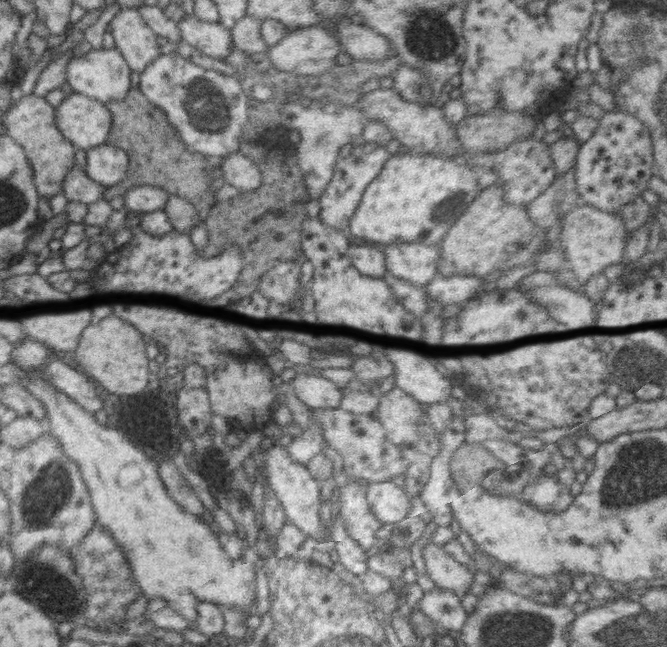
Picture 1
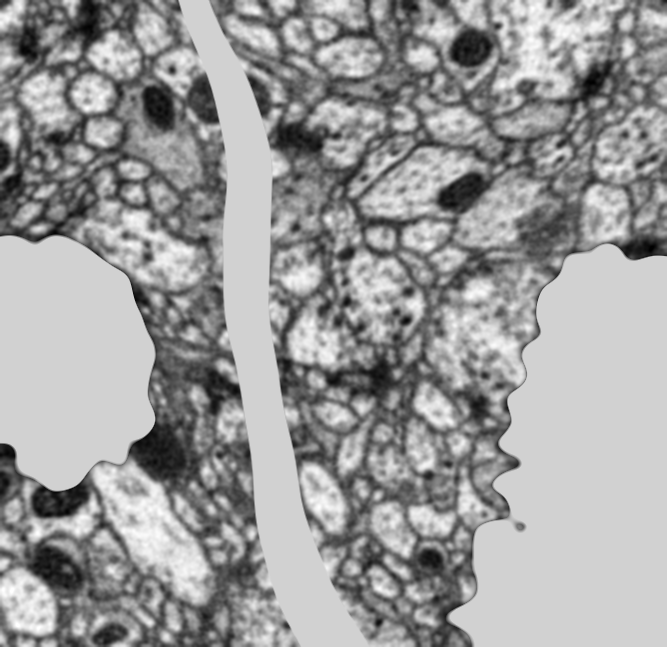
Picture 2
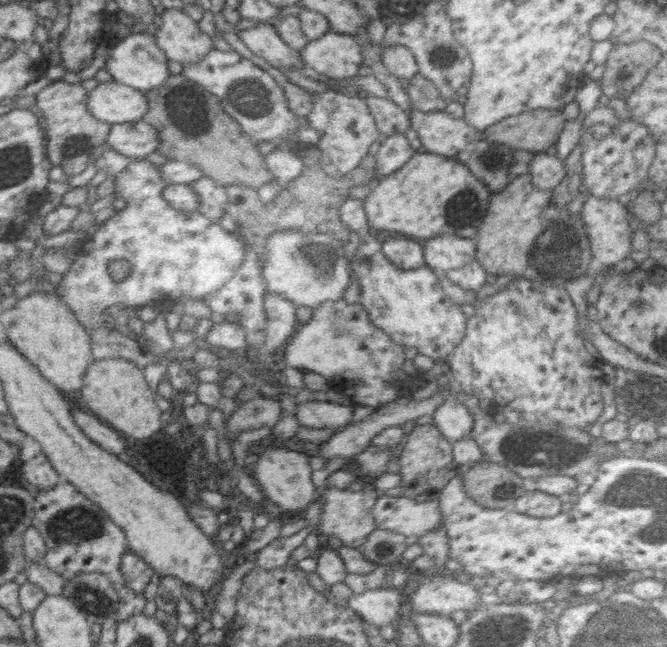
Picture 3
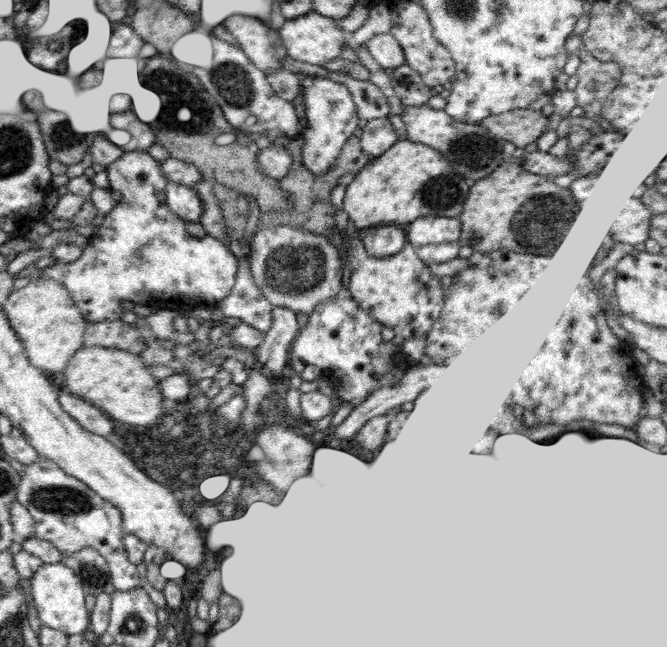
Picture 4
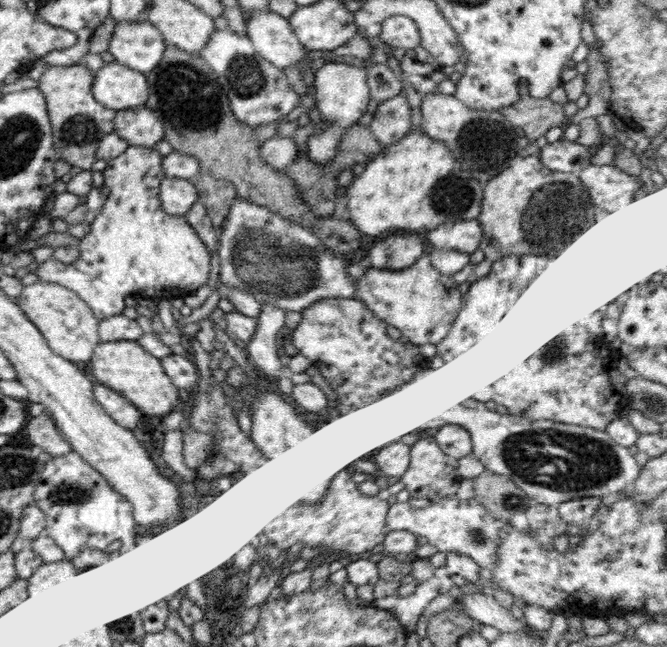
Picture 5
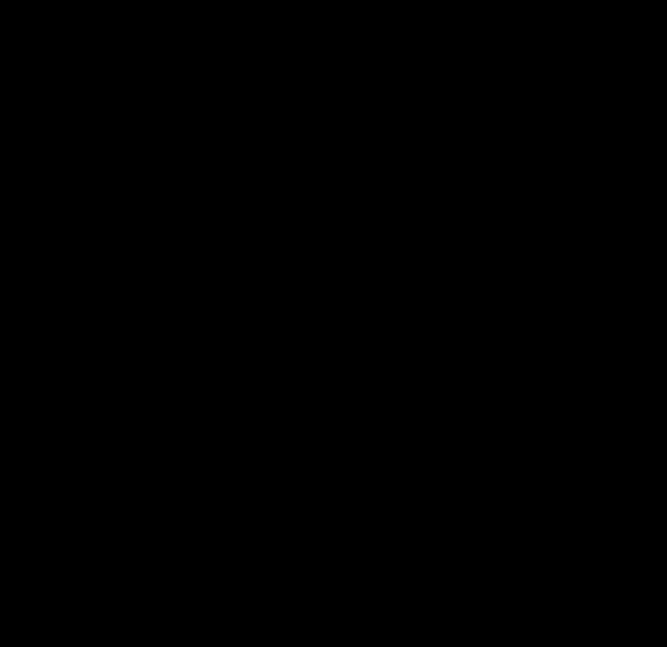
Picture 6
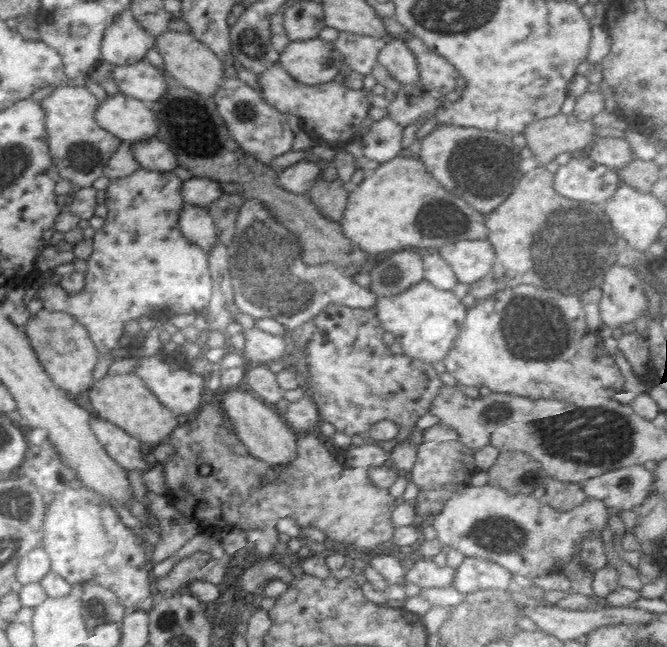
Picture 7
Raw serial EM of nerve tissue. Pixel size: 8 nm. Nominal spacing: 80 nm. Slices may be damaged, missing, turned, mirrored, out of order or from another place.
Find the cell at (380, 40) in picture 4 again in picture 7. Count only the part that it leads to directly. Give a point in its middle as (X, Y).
(396, 56)

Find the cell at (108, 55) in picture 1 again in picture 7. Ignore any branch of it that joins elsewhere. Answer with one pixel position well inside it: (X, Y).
(143, 81)

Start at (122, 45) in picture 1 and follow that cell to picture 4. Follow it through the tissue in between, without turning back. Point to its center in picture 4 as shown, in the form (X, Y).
(167, 29)

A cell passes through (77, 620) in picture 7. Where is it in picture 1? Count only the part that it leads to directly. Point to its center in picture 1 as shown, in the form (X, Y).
(24, 634)

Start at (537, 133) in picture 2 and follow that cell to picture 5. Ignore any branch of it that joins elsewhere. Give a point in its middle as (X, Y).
(535, 116)

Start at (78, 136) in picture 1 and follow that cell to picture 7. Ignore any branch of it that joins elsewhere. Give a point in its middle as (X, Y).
(128, 118)

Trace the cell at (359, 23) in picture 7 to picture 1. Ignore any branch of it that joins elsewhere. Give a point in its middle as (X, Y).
(283, 1)

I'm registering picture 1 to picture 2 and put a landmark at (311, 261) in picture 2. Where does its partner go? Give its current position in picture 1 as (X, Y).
(297, 280)

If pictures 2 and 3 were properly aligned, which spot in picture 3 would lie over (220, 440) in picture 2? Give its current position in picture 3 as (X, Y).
(225, 438)

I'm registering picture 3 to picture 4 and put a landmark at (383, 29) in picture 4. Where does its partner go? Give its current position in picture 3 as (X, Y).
(401, 42)

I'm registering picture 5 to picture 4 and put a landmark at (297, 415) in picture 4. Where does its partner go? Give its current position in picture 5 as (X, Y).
(293, 405)

